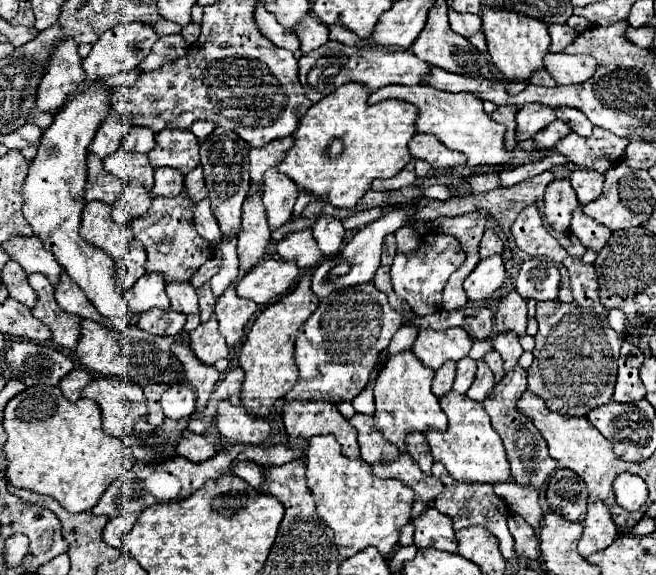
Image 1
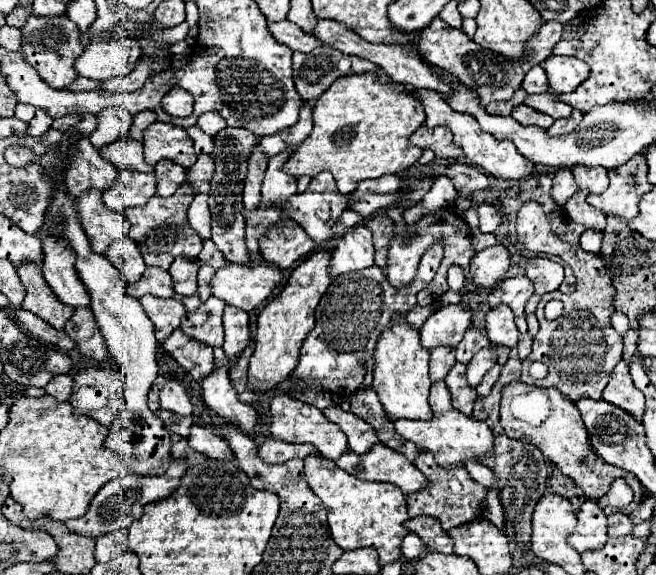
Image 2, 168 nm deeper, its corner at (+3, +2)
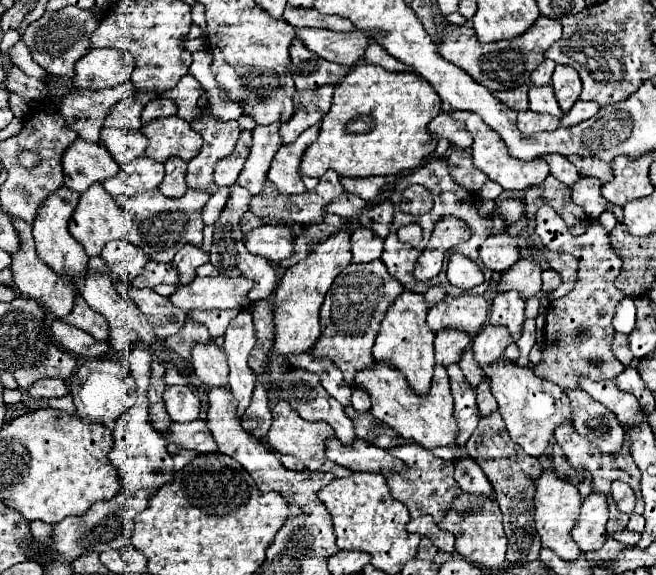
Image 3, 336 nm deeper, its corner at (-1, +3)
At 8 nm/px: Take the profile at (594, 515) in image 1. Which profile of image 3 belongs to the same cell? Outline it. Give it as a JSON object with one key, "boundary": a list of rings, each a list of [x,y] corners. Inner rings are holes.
{"boundary":[[[590,493],[580,509],[580,515],[572,529],[572,539],[578,543],[580,551],[598,551],[602,549],[608,533],[608,501],[602,493]]]}

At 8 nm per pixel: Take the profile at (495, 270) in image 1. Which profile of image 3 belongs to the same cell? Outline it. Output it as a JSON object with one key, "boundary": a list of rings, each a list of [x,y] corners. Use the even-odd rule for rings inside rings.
{"boundary":[[[508,233],[490,235],[480,247],[480,259],[488,269],[502,273],[520,259],[518,245]]]}

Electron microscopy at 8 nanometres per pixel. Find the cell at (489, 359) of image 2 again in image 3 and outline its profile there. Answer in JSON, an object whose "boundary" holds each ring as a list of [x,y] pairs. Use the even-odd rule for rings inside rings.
{"boundary":[[[486,323],[480,329],[480,333],[474,337],[472,351],[474,351],[480,365],[488,365],[488,363],[496,361],[512,341],[514,339],[510,337],[510,333],[508,333],[508,329],[504,325]]]}

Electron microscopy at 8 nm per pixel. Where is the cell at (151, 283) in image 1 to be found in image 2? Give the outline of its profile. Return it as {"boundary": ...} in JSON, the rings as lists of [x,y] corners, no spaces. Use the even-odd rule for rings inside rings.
{"boundary":[[[146,268],[142,278],[136,284],[126,286],[126,292],[134,298],[142,298],[144,294],[152,294],[158,298],[174,296],[172,278],[170,278],[168,270],[162,270],[162,268]]]}

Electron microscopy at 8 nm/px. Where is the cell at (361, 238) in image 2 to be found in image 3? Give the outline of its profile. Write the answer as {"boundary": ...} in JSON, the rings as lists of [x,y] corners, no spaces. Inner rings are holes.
{"boundary":[[[358,227],[352,233],[352,253],[354,253],[354,263],[366,263],[366,261],[374,261],[380,259],[384,249],[384,241],[366,227]]]}

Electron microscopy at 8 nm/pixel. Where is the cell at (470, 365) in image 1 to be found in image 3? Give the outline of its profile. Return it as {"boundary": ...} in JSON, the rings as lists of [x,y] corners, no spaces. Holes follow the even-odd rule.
{"boundary":[[[458,365],[448,367],[450,387],[454,395],[454,417],[458,421],[458,445],[466,445],[472,431],[478,425],[478,407],[476,407],[476,393],[464,379]]]}

